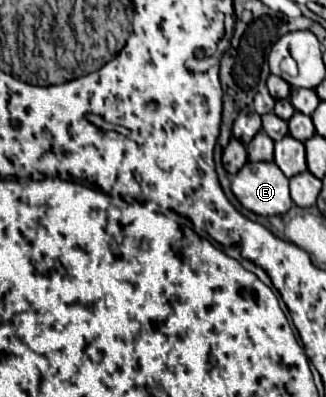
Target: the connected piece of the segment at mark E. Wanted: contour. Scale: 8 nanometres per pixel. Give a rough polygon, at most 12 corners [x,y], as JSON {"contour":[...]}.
{"contour":[[248,162],[232,180],[238,202],[260,216],[292,208],[274,162]]}

